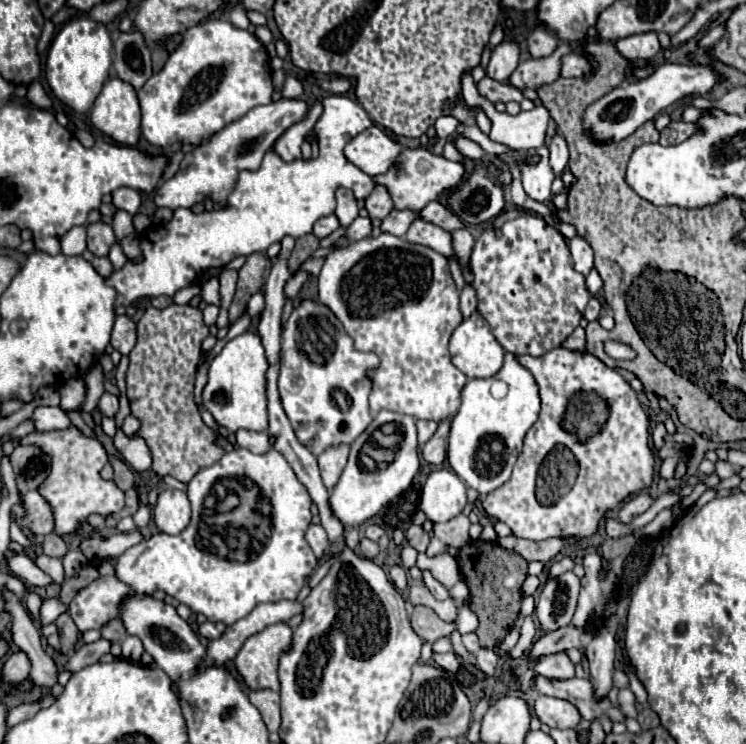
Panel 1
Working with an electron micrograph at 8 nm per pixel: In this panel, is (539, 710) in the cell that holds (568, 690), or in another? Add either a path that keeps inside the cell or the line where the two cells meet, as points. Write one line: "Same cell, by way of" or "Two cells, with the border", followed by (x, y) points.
Two cells, with the border (536, 694), (549, 695), (550, 697), (557, 697), (558, 699), (564, 699), (564, 701), (569, 701), (580, 712), (581, 719)

